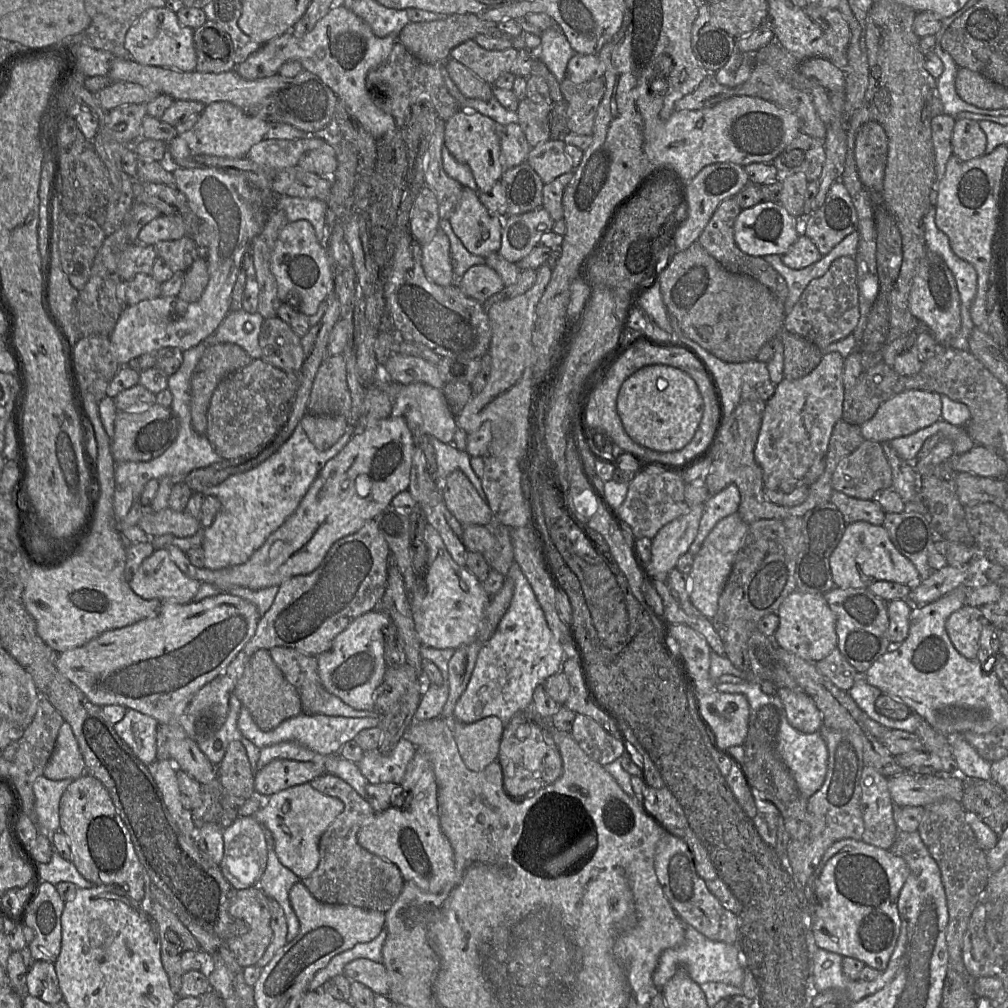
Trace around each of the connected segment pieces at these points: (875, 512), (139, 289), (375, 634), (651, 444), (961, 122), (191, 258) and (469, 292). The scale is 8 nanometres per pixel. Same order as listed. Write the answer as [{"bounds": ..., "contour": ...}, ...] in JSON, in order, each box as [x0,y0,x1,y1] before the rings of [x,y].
[{"bounds":[830,491,886,525],"contour":[[[833,491],[830,502],[841,512],[846,525],[857,521],[869,522],[872,525],[882,525],[884,522],[886,512],[872,499],[857,499]]]},{"bounds":[117,274,161,306],"contour":[[[138,274],[133,279],[121,281],[117,287],[117,298],[123,306],[136,305],[141,301],[161,296],[161,285],[152,275]]]},{"bounds":[317,610,391,710],"contour":[[[372,610],[357,617],[339,633],[332,646],[317,656],[322,686],[356,710],[374,710],[373,693],[382,682],[387,665],[384,660],[384,629],[391,623],[384,610]]]},{"bounds":[617,365,704,452],"contour":[[[648,365],[621,385],[617,411],[628,436],[641,446],[659,452],[682,450],[694,437],[702,420],[704,403],[696,382],[683,370],[668,365]]]},{"bounds":[951,118,987,161],"contour":[[[956,118],[953,128],[951,146],[952,153],[963,161],[981,157],[985,154],[987,137],[972,119]]]},{"bounds":[154,236,202,273],"contour":[[[190,236],[159,241],[154,248],[158,257],[163,258],[174,273],[185,272],[202,255],[202,251]]]},{"bounds":[455,264,505,304],"contour":[[[486,264],[471,267],[455,284],[464,294],[482,304],[505,287],[498,273]]]}]

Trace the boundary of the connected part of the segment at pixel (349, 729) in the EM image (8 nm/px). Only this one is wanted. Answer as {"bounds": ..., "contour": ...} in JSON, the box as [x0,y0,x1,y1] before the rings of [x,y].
{"bounds":[237,704,380,755],"contour":[[[242,704],[237,725],[242,736],[249,739],[259,749],[283,741],[295,741],[319,754],[332,755],[337,754],[342,745],[354,739],[361,730],[379,727],[380,718],[351,718],[301,712],[299,715],[283,721],[273,730],[262,731],[252,719],[249,710]]]}

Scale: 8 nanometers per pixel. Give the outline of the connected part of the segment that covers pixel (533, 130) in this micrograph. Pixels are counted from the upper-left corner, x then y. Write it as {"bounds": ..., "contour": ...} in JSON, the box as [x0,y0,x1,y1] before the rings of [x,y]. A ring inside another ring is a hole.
{"bounds":[517,98,550,148],"contour":[[[528,98],[519,101],[517,123],[532,148],[550,139],[549,111],[550,104],[536,104]]]}

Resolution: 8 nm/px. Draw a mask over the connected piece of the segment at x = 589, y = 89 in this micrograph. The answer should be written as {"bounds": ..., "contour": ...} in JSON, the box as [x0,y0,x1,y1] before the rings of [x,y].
{"bounds":[560,77,605,136],"contour":[[[566,77],[561,82],[560,90],[568,104],[567,122],[570,133],[592,136],[594,119],[605,87],[603,77],[580,84]]]}

